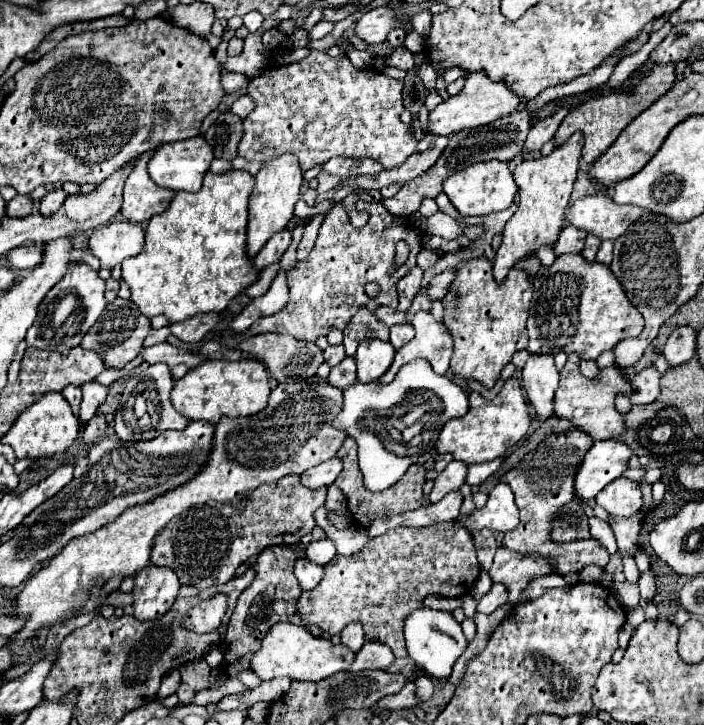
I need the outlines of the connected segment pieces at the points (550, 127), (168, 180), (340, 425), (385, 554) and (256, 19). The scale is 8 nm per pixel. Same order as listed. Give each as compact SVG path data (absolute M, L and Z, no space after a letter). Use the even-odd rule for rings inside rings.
M562 107L562 109L560 109L558 113L554 113L552 117L546 117L546 119L542 119L542 121L538 121L536 125L532 125L532 127L530 127L530 133L528 133L528 137L526 137L524 145L522 145L522 151L526 151L526 153L540 151L546 141L552 141L554 133L556 133L560 121L566 117L566 113L568 113L568 109Z
M202 135L186 139L186 141L176 141L176 143L166 143L156 149L154 157L148 163L148 173L154 183L162 187L170 187L174 191L198 191L202 187L202 179L206 171L210 169L210 163L214 159L214 151L206 143Z
M410 361L392 383L354 383L346 387L344 401L332 425L356 441L358 467L368 491L384 491L394 485L410 465L418 463L434 445L434 437L450 421L464 417L468 395L444 375L436 375L426 361Z
M448 521L448 523L436 523L432 527L422 529L410 529L410 527L396 527L384 533L382 537L374 537L374 541L368 541L364 549L356 551L354 555L342 557L336 555L328 565L324 565L324 579L320 585L310 591L302 593L298 601L298 611L302 613L304 627L318 625L322 631L330 635L340 635L340 631L352 623L358 621L364 627L364 639L366 641L378 641L392 649L396 657L408 657L406 641L404 641L404 619L420 609L426 595L442 595L442 597L462 597L470 595L478 575L480 565L474 551L474 541L470 531L460 521Z
M251 11L243 17L243 25L251 32L256 32L264 21L264 17L258 11Z

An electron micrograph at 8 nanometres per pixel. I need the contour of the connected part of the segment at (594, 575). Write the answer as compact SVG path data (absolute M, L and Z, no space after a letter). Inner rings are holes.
M586 565L580 569L580 581L582 583L598 583L600 581L600 575L602 575L602 567L598 565Z

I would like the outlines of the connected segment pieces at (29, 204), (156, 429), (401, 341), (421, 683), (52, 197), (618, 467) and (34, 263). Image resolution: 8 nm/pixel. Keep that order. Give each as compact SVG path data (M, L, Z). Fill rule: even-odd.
M16 195L8 203L8 217L28 217L34 209L34 201L30 195Z
M164 363L150 365L140 375L130 377L126 383L126 389L122 393L120 405L114 413L114 431L116 431L118 439L122 439L122 441L148 441L168 429L182 431L188 425L188 419L182 417L172 407L172 403L170 403L172 387L174 387L174 381L172 381L170 369Z
M410 323L390 327L390 343L392 343L396 349L400 349L402 345L406 345L412 337L414 337L414 327L412 327Z
M420 675L416 681L416 697L420 697L420 701L428 701L434 695L434 681L426 675Z
M62 189L48 191L46 197L40 201L40 215L44 215L44 217L54 215L62 207L62 203L66 201L66 197L68 197L68 193L62 191Z
M596 441L578 467L574 479L576 497L592 501L610 481L618 479L628 469L630 455L632 449L620 441Z
M32 243L30 247L18 247L12 249L6 257L12 269L34 269L42 263L44 257L44 243Z

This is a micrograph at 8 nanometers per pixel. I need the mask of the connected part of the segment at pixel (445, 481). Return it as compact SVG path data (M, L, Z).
M452 461L452 463L436 477L428 501L430 501L430 503L438 503L446 493L458 491L464 481L466 481L466 463Z

